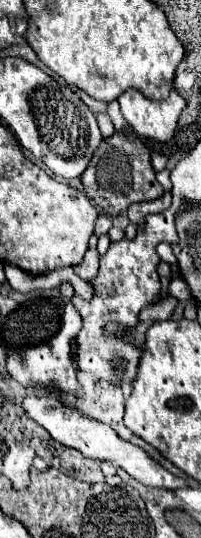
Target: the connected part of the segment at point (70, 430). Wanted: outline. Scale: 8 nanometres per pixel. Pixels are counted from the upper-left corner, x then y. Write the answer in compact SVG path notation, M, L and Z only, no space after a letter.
M29 393L29 395L25 395L21 407L23 407L25 415L29 419L33 419L37 425L41 425L45 431L49 431L49 435L55 441L63 443L65 447L81 451L87 459L111 461L111 463L115 463L117 467L121 467L123 471L127 471L131 477L135 477L137 481L141 481L147 487L161 487L161 489L185 487L183 479L179 479L179 477L171 475L167 469L163 469L141 447L137 447L137 445L133 445L129 441L123 441L109 425L105 425L101 421L95 421L95 419L89 419L87 415L79 413L73 407L65 407L59 401L59 397L55 397L55 395L35 395L35 393Z

